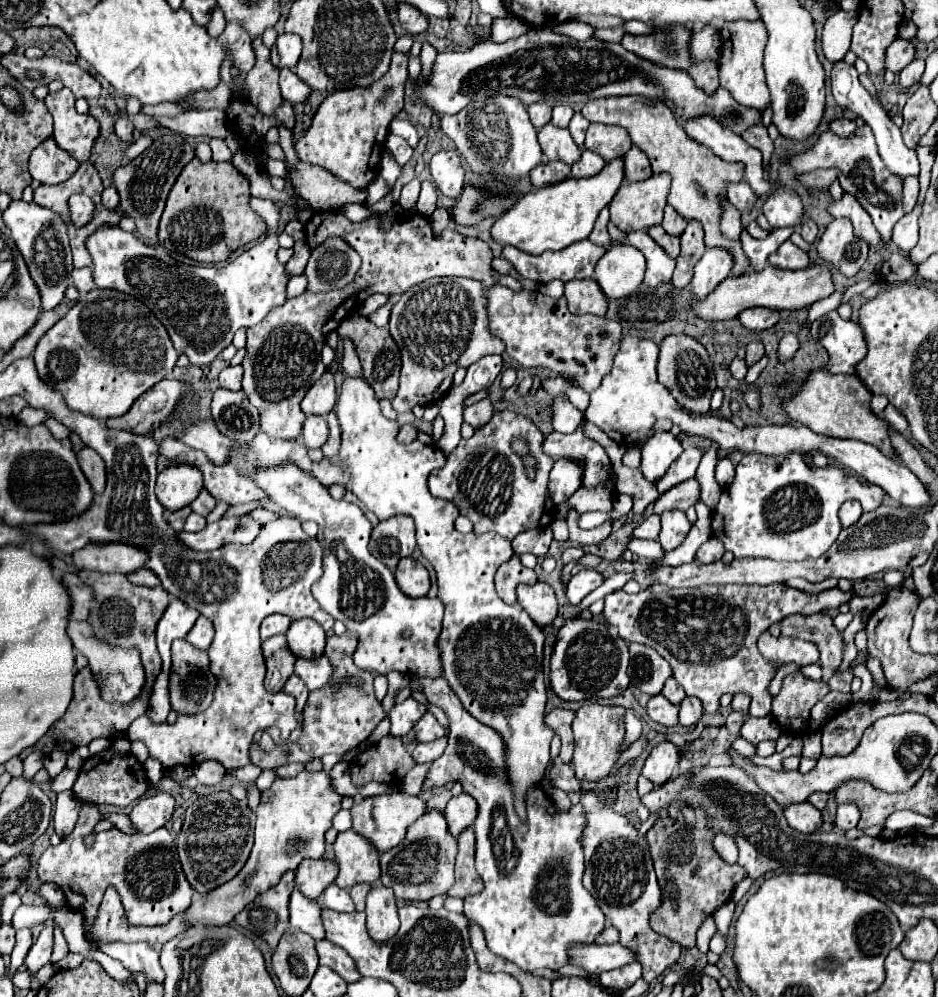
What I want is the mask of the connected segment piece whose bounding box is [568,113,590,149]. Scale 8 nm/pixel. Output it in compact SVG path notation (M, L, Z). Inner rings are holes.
M576 113L572 117L572 121L570 121L570 127L568 129L570 129L570 133L572 133L572 137L574 137L574 141L576 141L576 145L580 149L584 149L584 135L586 135L588 125L590 125L590 121L584 119L580 113Z

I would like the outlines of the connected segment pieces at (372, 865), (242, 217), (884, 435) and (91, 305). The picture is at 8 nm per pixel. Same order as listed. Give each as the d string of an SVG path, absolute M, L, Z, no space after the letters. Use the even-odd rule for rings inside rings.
M352 829L338 833L334 841L334 855L334 861L338 863L338 887L348 889L356 883L374 883L380 877L378 851Z
M196 157L186 165L170 195L166 199L166 209L162 213L158 239L166 251L180 253L200 263L218 263L226 255L244 247L250 241L256 241L266 233L264 219L250 207L250 181L232 165L232 163L200 163ZM208 213L214 219L220 219L220 233L208 243Z
M818 369L810 375L804 389L796 393L792 401L784 403L784 409L792 421L810 427L816 433L864 441L878 447L886 457L898 459L898 453L890 443L890 425L882 417L876 417L876 413L870 409L870 399L870 391L856 375L830 375L826 369Z
M92 289L44 333L34 349L40 379L62 391L72 411L100 421L124 415L142 393L166 379L176 359L178 353L156 315L142 301L114 289Z

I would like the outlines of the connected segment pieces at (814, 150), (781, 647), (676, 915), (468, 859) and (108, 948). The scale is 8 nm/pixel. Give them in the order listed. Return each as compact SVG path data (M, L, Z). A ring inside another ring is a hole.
M858 127L856 133L850 135L848 139L842 139L842 137L834 135L832 131L824 131L818 137L814 147L810 147L802 153L796 153L796 155L788 155L786 165L790 165L798 175L820 169L820 167L838 167L840 169L838 181L840 181L842 189L846 193L854 195L858 199L858 203L868 211L876 229L882 235L882 241L886 245L892 241L892 229L894 229L896 221L904 215L904 211L902 211L902 177L892 175L884 167L870 127Z
M762 633L758 639L758 649L776 667L782 663L796 663L796 665L810 665L818 661L818 649L810 641L802 641L796 637L772 637L770 633Z
M676 817L658 819L646 833L652 863L662 887L662 905L650 915L650 927L656 933L670 937L682 947L696 945L696 929L704 917L712 915L718 905L732 897L732 889L746 877L740 865L726 865L712 849L714 831L682 827Z
M466 829L457 838L456 883L448 891L448 897L468 897L482 891L482 879L478 879L474 867L474 829Z
M146 941L140 943L111 943L108 945L98 945L98 949L106 955L110 955L112 959L118 959L128 971L138 973L144 971L148 981L164 981L164 971L160 967L160 953Z

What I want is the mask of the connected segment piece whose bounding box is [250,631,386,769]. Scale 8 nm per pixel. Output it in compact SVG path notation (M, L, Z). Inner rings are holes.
M346 631L344 635L330 635L326 641L324 653L330 657L334 665L334 675L322 689L310 691L310 697L304 707L304 729L296 743L286 743L274 747L268 733L262 735L258 745L252 745L250 757L252 763L262 769L272 769L288 763L306 763L310 759L320 759L326 753L344 755L348 749L364 743L368 735L374 731L374 727L384 719L384 709L380 701L374 697L372 687L372 673L362 671L354 665L352 653L358 645L358 639L354 633Z

